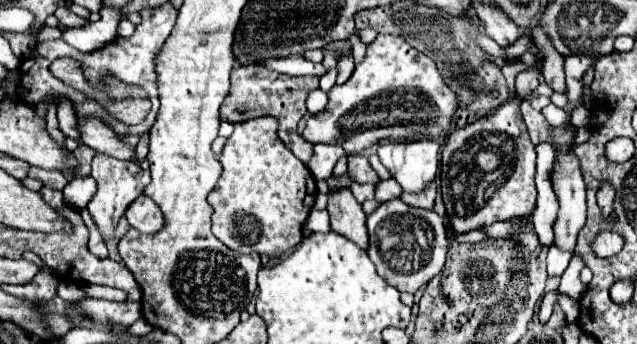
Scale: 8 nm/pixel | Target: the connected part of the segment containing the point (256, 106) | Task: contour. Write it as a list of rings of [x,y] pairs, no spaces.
[[[236,66],[232,70],[232,88],[228,98],[224,100],[222,108],[220,108],[220,118],[230,120],[230,122],[244,122],[250,118],[258,118],[258,116],[276,116],[280,120],[280,130],[278,136],[284,142],[284,146],[304,164],[310,162],[314,148],[304,142],[304,138],[300,138],[296,126],[298,120],[306,114],[306,96],[318,88],[320,76],[286,76],[286,74],[278,74],[272,72],[264,66]]]

